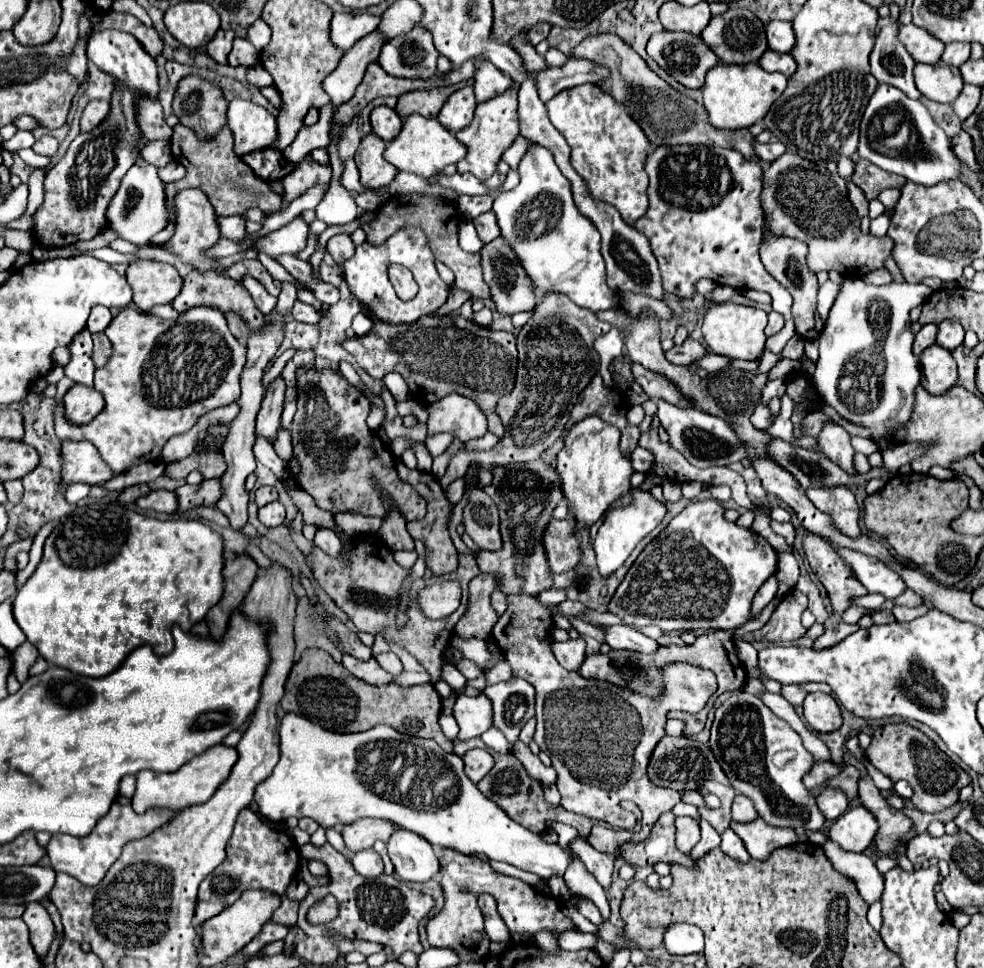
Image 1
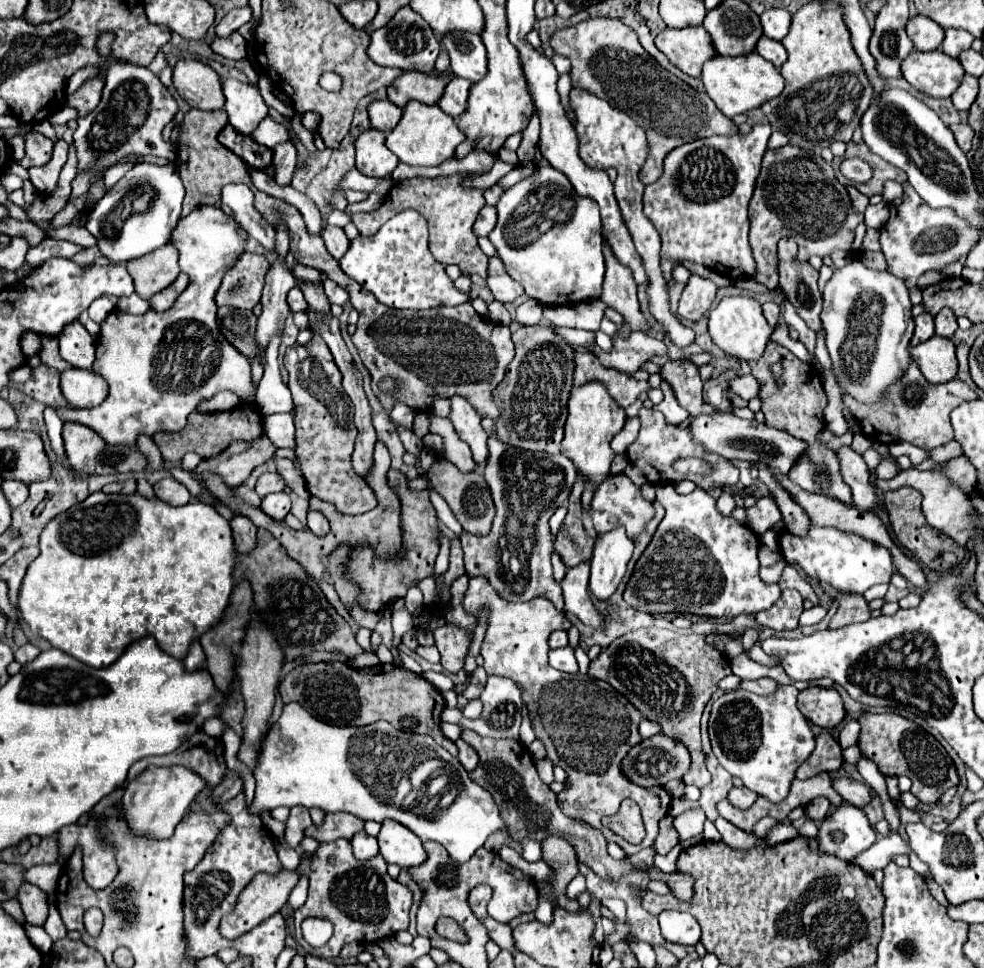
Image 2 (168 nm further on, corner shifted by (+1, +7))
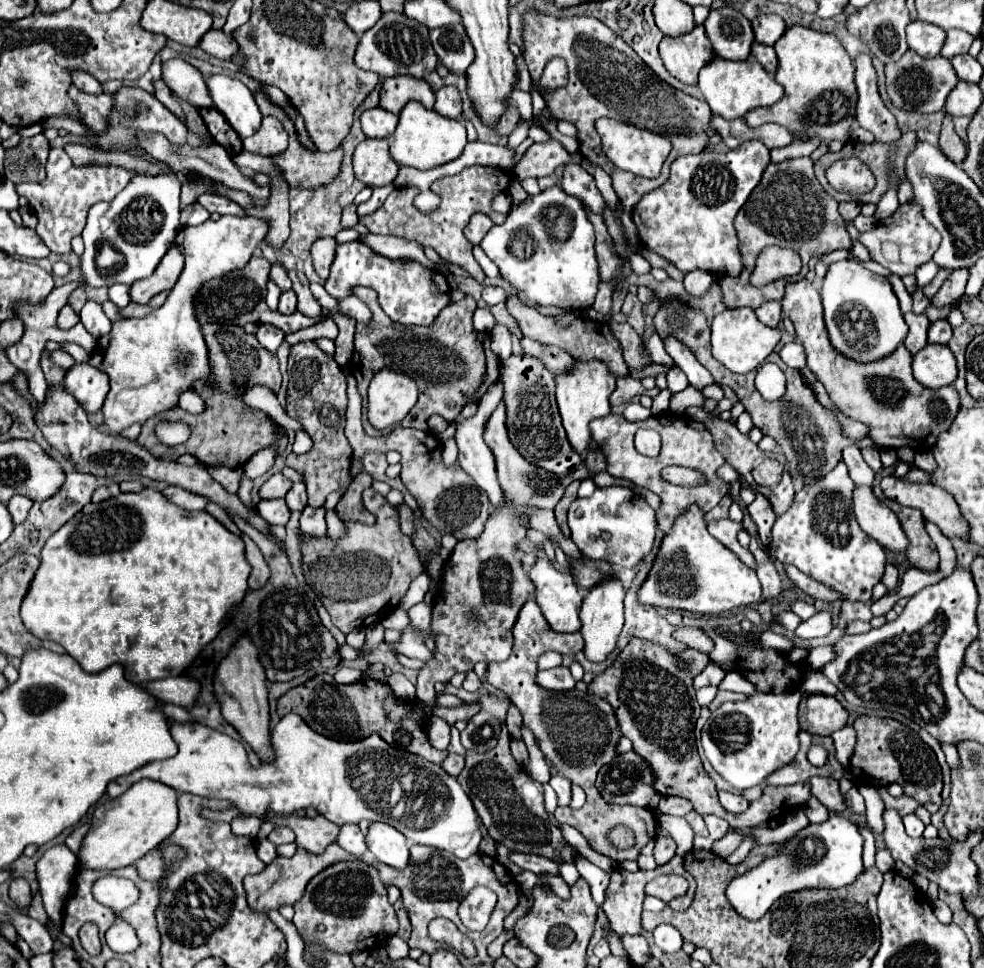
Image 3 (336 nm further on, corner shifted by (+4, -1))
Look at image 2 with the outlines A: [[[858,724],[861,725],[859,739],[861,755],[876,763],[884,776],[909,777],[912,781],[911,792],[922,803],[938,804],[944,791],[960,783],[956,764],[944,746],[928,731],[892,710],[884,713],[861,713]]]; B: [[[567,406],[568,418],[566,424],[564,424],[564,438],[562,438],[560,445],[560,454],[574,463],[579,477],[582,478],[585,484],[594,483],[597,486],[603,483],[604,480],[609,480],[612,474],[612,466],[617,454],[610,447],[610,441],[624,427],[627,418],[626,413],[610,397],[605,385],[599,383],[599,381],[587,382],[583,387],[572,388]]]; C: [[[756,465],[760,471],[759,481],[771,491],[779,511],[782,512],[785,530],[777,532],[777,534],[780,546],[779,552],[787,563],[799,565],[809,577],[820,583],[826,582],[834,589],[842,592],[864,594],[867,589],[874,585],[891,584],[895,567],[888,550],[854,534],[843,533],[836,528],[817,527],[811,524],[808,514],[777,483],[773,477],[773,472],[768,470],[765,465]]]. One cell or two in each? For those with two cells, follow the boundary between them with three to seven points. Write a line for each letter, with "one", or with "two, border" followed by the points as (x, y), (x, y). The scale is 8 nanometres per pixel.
A: one
B: one
C: two, border (811, 524), (807, 534), (802, 537), (785, 530)

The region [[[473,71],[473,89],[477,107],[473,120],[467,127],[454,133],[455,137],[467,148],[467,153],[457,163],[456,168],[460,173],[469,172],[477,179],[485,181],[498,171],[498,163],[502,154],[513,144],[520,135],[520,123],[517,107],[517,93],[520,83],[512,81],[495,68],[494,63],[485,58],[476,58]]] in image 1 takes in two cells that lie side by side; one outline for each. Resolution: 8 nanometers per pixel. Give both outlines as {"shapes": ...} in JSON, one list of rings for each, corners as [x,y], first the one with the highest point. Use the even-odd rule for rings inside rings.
{"shapes":[[[[476,58],[473,61],[475,71],[472,79],[477,103],[490,100],[512,86],[512,80],[495,68],[493,62],[485,58]]],[[[512,81],[512,86],[498,96],[478,102],[473,115],[473,120],[467,127],[454,133],[455,137],[467,148],[467,153],[457,163],[456,168],[460,173],[469,172],[477,179],[485,181],[498,171],[498,163],[502,154],[513,144],[520,135],[520,123],[517,107],[517,93],[520,83]]]]}

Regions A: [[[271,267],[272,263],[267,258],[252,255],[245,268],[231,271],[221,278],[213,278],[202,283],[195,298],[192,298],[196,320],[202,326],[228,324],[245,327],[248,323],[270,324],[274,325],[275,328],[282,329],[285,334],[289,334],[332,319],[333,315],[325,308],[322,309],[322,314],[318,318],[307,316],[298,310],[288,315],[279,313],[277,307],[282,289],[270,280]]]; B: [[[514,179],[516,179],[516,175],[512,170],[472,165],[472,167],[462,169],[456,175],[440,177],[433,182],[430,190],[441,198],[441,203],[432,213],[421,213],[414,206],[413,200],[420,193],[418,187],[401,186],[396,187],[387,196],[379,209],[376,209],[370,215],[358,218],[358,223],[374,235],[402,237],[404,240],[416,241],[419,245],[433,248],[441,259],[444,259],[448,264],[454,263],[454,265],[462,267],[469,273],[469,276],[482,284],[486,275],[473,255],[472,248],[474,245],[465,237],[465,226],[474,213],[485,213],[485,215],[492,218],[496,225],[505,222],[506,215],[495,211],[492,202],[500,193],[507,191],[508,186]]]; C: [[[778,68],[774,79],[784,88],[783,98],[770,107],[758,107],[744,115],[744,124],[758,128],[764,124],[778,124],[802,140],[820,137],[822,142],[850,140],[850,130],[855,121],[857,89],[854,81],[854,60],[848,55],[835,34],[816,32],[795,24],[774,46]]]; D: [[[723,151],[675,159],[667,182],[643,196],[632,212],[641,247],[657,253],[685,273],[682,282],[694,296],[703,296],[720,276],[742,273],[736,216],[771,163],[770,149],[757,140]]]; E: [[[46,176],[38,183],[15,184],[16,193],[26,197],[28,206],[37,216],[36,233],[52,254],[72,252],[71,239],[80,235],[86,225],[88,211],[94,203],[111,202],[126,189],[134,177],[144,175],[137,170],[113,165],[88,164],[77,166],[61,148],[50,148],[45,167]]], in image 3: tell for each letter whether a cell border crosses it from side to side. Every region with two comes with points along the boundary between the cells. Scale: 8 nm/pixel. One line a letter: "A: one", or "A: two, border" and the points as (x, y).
A: two, border (270, 280), (265, 285), (265, 302), (276, 311)
B: one
C: one
D: two, border (685, 273), (693, 268), (703, 268), (717, 277)
E: one

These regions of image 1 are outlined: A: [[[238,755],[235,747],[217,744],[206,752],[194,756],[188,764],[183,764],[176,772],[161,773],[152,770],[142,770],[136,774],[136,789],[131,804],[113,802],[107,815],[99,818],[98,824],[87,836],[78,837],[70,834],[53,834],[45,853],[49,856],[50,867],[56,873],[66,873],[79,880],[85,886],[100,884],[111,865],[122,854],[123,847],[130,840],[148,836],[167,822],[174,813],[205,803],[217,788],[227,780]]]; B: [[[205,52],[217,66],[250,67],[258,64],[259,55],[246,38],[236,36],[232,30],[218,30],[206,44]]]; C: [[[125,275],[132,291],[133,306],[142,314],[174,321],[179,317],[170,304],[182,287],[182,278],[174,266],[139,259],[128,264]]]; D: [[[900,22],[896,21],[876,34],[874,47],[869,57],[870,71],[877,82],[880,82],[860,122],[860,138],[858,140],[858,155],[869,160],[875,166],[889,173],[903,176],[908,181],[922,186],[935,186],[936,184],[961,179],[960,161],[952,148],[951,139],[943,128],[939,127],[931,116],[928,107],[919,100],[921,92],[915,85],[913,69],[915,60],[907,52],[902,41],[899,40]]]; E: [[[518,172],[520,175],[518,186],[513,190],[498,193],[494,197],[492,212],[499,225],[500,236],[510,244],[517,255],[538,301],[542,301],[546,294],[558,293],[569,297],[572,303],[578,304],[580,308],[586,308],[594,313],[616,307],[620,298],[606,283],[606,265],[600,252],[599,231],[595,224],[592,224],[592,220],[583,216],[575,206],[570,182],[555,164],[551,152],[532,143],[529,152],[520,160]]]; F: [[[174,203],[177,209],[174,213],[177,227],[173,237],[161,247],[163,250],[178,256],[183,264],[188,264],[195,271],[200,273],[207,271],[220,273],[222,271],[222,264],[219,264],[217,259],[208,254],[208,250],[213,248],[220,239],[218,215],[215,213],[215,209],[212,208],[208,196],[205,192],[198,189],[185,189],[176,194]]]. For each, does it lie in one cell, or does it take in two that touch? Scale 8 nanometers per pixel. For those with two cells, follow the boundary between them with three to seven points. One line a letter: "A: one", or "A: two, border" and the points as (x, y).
A: two, border (130, 804), (139, 813), (149, 808), (166, 808), (174, 812)
B: two, border (236, 36), (232, 40), (231, 49), (226, 55), (227, 65)
C: two, border (169, 304), (154, 305), (149, 310), (142, 312)
D: two, border (880, 83), (884, 82), (894, 85), (908, 96), (918, 99)
E: one
F: one

